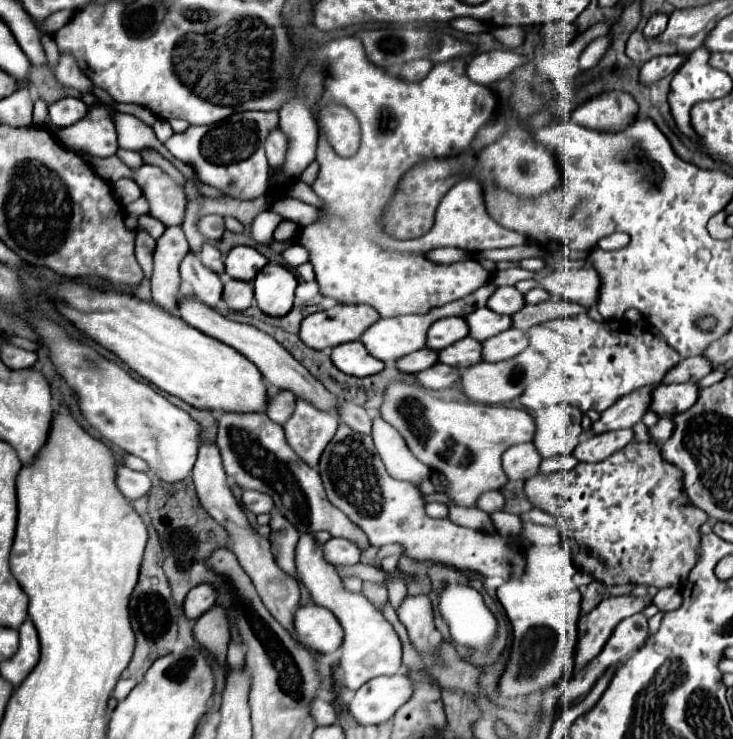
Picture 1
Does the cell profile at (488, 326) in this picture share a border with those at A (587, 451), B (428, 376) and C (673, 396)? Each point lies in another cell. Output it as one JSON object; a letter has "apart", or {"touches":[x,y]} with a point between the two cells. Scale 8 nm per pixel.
{"A":"apart","B":"apart","C":"apart"}

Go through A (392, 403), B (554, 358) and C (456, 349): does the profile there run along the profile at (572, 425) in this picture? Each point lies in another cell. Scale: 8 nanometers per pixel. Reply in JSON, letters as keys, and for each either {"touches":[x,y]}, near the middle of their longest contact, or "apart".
{"A":{"touches":[535,430]},"B":{"touches":[564,403]},"C":"apart"}

